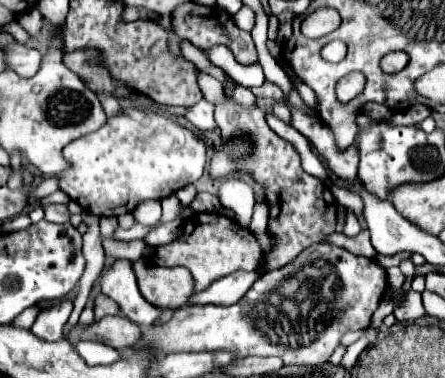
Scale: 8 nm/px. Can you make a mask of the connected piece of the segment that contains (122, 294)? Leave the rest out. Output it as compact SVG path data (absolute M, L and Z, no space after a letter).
M114 260L112 266L102 270L98 282L100 292L112 298L122 314L142 328L148 328L156 318L160 318L162 312L142 298L130 260Z

